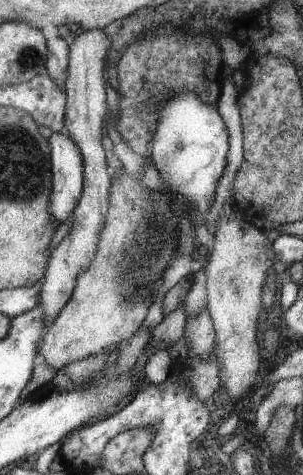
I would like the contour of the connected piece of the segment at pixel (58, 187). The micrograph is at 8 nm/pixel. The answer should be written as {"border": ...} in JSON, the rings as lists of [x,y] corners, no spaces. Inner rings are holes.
{"border":[[[60,133],[50,135],[51,187],[48,213],[56,225],[72,216],[81,196],[84,180],[81,151],[70,137]]]}

